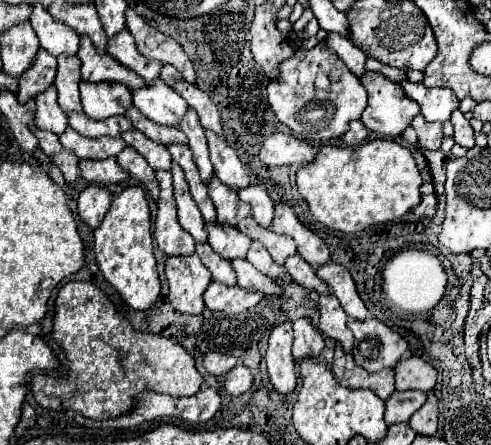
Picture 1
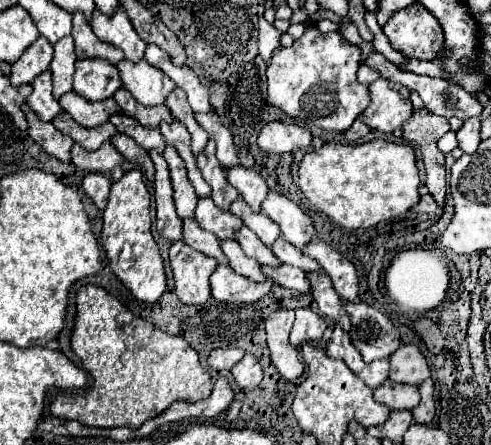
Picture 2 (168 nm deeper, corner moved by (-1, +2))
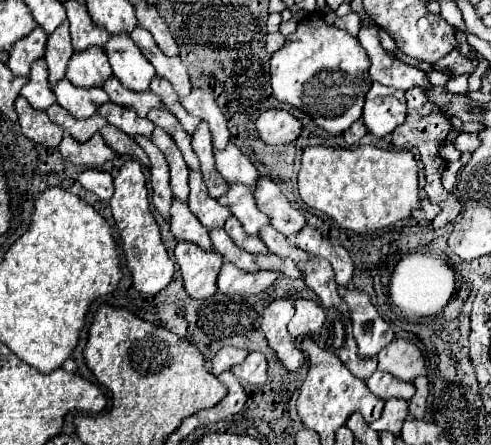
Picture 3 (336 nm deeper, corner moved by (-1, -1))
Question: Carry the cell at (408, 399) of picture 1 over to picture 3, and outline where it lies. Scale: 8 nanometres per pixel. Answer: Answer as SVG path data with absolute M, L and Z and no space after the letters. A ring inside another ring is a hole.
M375 371L369 381L367 381L367 387L371 389L371 393L383 401L391 399L391 397L397 397L397 399L403 399L403 401L409 401L415 393L415 385L413 383L407 383L407 381L399 381L395 379L393 375L389 373L383 373L383 371Z

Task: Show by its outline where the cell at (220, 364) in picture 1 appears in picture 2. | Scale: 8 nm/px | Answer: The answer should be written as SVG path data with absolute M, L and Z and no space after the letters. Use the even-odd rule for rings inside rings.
M219 348L209 354L207 362L215 370L231 370L231 366L235 366L243 358L243 354L245 352L239 348Z

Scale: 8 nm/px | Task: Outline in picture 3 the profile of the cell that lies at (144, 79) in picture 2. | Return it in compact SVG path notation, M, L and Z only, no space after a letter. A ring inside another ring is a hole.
M121 33L109 39L105 45L105 53L113 67L113 75L131 91L149 91L149 85L157 71L143 57L137 45L131 41L129 35Z

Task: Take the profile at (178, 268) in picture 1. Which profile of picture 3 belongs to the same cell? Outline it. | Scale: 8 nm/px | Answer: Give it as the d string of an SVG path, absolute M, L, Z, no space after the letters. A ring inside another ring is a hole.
M179 241L175 259L183 273L183 287L191 299L209 299L217 291L217 275L223 265L219 253L207 253L193 243Z

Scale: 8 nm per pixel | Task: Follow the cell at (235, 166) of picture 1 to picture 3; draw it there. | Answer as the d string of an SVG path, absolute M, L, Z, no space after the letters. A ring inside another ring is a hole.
M193 89L193 93L189 97L181 99L181 105L193 115L203 119L213 135L213 145L215 149L225 149L225 145L229 145L229 129L227 129L227 121L221 113L221 109L215 103L215 97L209 91L203 89Z

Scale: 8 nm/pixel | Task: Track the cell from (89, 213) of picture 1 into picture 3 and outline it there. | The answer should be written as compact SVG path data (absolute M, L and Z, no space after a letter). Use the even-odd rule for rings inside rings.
M87 169L79 175L79 183L83 185L83 189L95 193L101 201L109 201L113 195L113 177L105 171Z

